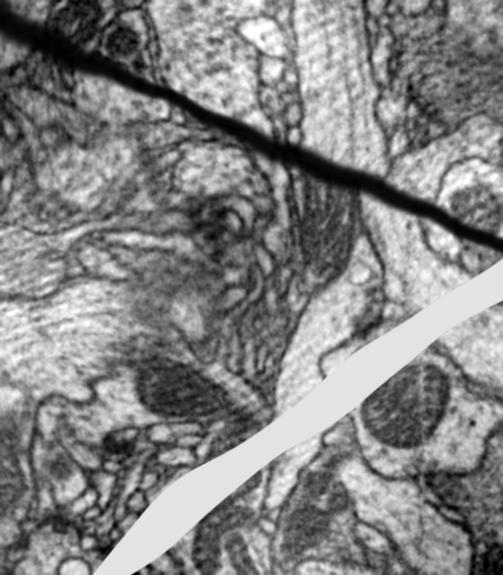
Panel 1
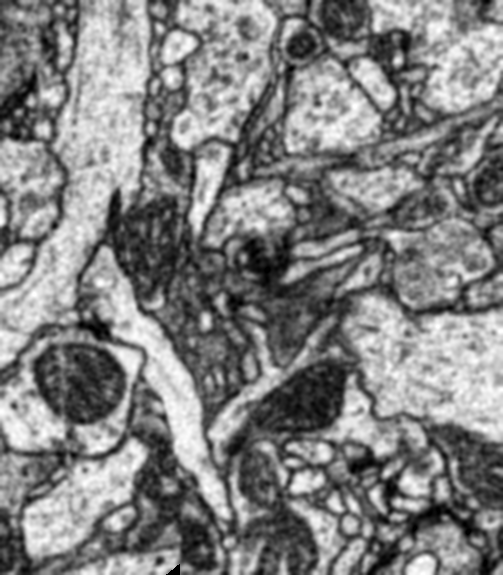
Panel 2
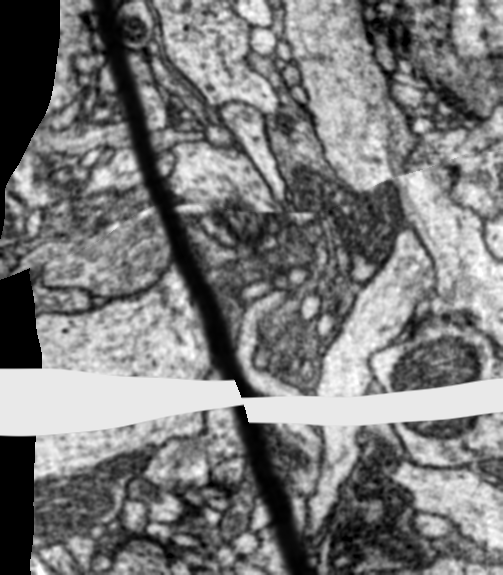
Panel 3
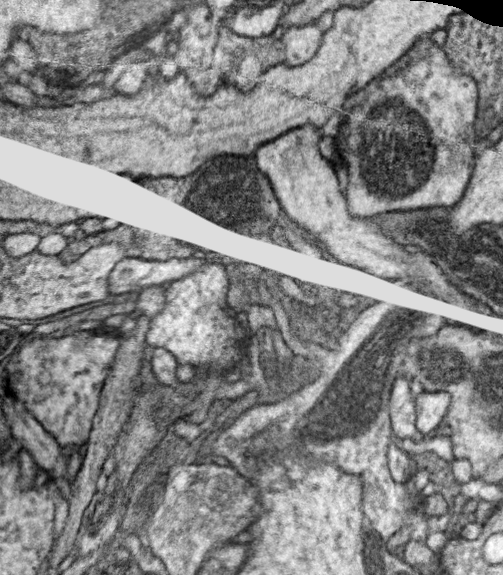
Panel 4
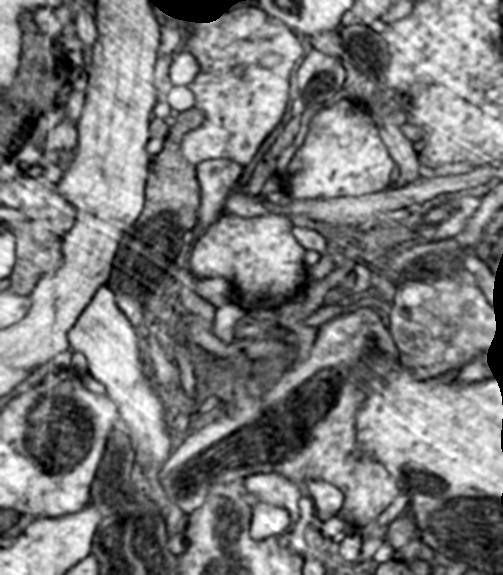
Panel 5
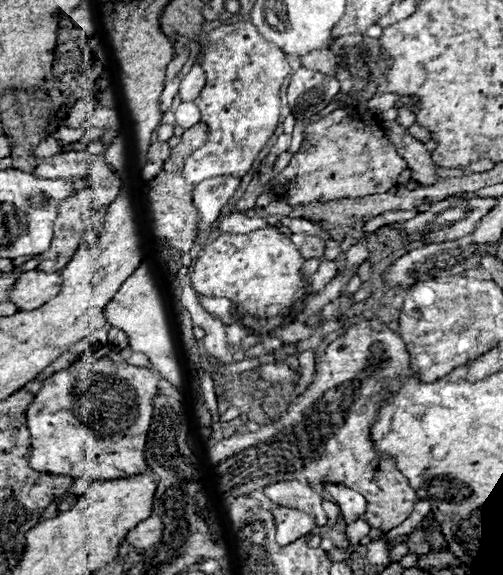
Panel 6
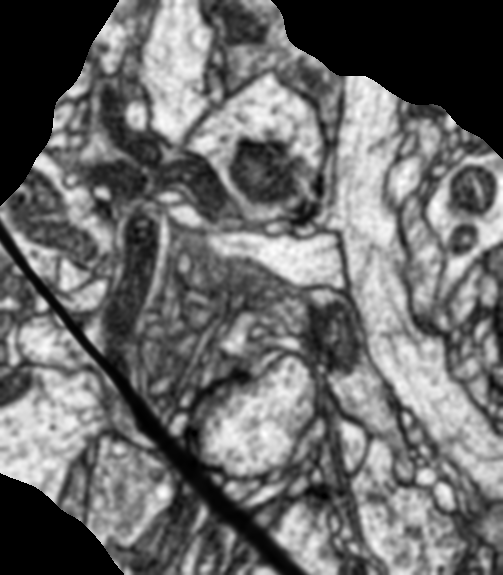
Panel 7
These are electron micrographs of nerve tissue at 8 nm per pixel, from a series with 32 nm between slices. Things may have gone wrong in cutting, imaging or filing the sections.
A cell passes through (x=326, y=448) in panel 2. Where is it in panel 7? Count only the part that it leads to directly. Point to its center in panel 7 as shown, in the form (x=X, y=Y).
(x=88, y=298)

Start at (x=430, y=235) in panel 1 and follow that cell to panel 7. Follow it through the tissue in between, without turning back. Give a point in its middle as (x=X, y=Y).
(x=404, y=176)

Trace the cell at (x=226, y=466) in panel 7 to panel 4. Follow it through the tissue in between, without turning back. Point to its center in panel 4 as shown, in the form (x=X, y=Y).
(x=197, y=326)

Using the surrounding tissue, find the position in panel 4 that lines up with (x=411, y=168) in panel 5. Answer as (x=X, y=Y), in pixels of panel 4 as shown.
(x=65, y=472)

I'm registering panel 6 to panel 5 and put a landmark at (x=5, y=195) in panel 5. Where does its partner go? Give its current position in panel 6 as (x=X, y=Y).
(x=43, y=169)

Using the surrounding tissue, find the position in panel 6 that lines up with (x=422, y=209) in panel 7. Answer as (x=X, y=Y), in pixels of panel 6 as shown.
(x=45, y=252)

